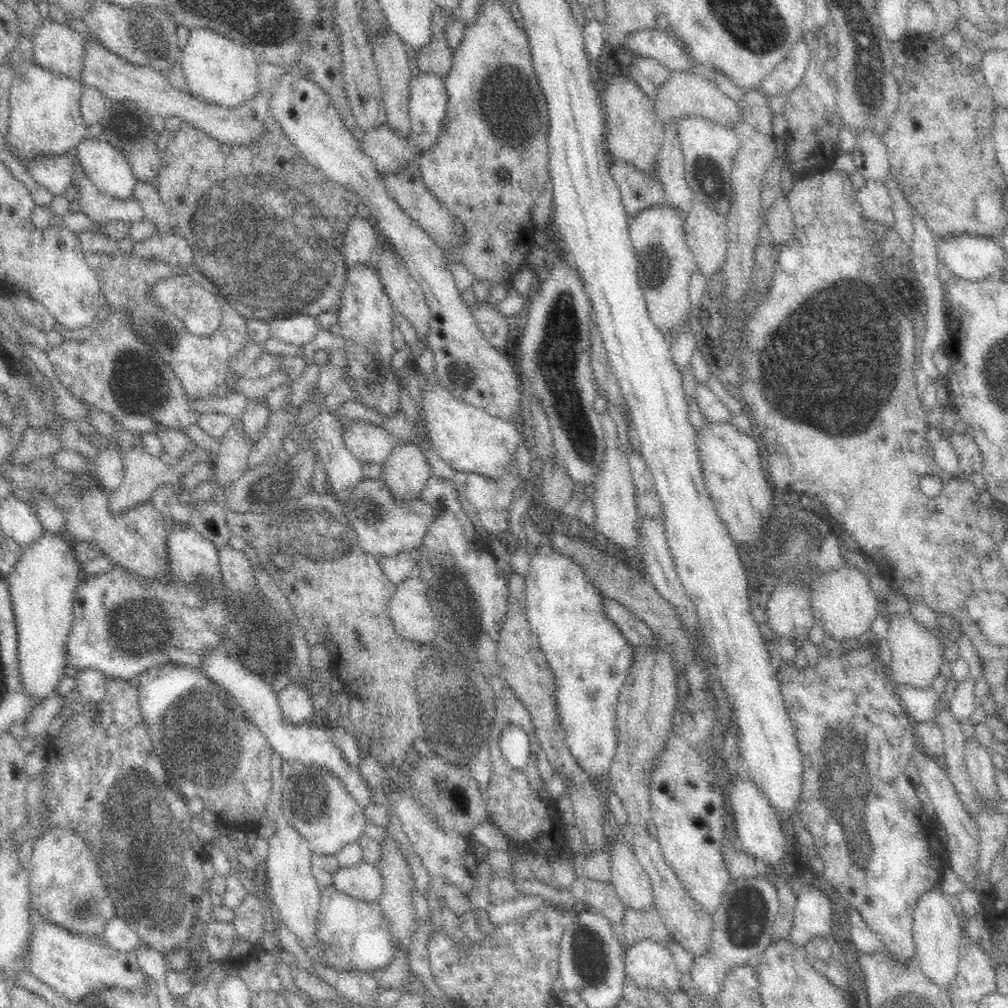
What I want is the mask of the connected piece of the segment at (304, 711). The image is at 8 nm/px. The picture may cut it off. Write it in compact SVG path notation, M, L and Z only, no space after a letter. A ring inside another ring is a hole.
M298 684L286 686L277 699L282 715L292 724L307 723L313 715L309 694Z

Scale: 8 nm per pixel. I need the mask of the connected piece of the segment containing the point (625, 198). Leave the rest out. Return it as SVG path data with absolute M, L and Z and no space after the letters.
M659 161L645 171L629 164L610 164L609 175L619 188L626 217L636 219L644 208L665 204L665 192L659 179Z

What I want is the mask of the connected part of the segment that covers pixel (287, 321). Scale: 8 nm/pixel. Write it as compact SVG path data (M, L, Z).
M308 314L289 315L265 321L269 338L276 338L282 344L302 347L318 332L317 318Z

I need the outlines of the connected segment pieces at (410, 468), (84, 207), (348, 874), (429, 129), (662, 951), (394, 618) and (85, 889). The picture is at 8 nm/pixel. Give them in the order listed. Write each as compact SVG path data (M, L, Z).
M412 441L397 442L385 469L385 484L390 494L398 500L417 498L431 478L431 466L422 448Z
M74 151L65 155L71 161L71 185L76 190L80 213L92 224L106 226L121 221L131 226L144 220L141 206L131 196L120 200L102 194L82 170Z
M363 860L358 866L338 871L331 886L344 896L358 898L366 903L377 903L382 894L383 879L376 866Z
M418 72L409 84L410 141L420 151L435 143L447 107L445 81L432 72Z
M651 938L628 946L624 959L625 970L643 990L650 987L659 992L663 988L678 989L681 975L669 949Z
M418 574L411 575L408 582L395 585L395 592L388 600L388 615L401 640L418 647L428 646L430 640L434 640L440 624L428 600L427 584Z
M52 828L33 844L27 868L30 904L52 923L70 932L101 938L104 925L116 913L98 878L96 864L90 860L90 850L80 838L77 832Z

